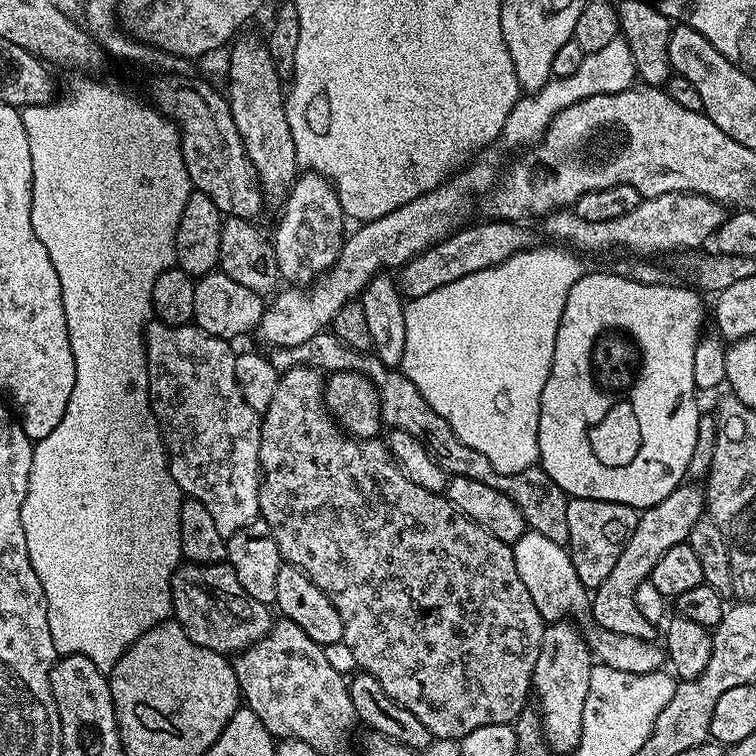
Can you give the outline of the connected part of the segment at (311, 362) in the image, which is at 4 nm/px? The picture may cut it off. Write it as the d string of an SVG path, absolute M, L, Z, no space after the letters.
M325 330L316 332L314 338L306 338L306 342L298 342L296 346L272 348L270 359L280 374L289 372L291 368L305 367L318 368L324 374L353 372L367 376L368 381L376 387L380 399L381 421L389 429L397 428L406 430L406 434L414 434L414 438L422 441L437 462L452 476L474 478L474 482L486 482L486 486L502 490L502 494L506 494L506 498L510 498L514 506L522 510L525 525L531 531L550 538L550 542L567 545L570 529L566 526L566 506L570 498L556 485L554 478L550 478L550 474L546 474L539 466L527 468L518 474L496 472L486 454L478 454L478 450L466 446L466 442L462 442L458 434L454 434L450 422L446 422L446 418L442 418L432 409L430 402L422 398L418 386L414 386L414 382L410 382L410 378L404 375L403 371L386 366L386 362L379 360L372 350L346 346L346 342L342 342L331 330Z

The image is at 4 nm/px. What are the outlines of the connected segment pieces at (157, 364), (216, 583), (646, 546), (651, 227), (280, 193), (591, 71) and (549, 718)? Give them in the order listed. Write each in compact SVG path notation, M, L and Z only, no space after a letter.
M192 322L186 324L149 323L144 334L144 345L148 359L148 389L152 395L152 409L158 422L162 425L164 447L168 450L170 474L174 478L174 482L178 482L180 491L184 493L185 497L202 502L202 506L206 506L206 510L210 510L210 518L214 518L214 522L218 526L218 534L222 534L225 538L238 534L238 530L242 530L242 526L254 522L260 516L260 482L262 479L260 475L260 422L262 416L261 413L254 410L254 407L250 406L249 402L246 402L238 378L235 377L237 353L234 349L232 350L233 345L229 341L218 338L214 334L206 334L206 330L196 327Z
M181 563L172 576L172 616L175 623L186 630L186 634L195 644L209 648L221 654L239 654L245 648L257 644L267 632L272 629L274 616L271 616L269 605L258 602L242 590L242 582L234 574L227 563L219 564L189 564Z
M696 482L680 484L673 492L666 494L662 502L643 509L640 521L630 534L630 542L618 554L618 562L614 562L614 570L610 570L606 582L599 584L590 596L590 613L596 621L595 627L614 630L614 634L630 634L630 638L642 638L655 641L658 636L657 625L646 622L642 610L638 610L636 588L651 573L654 566L658 566L658 558L670 550L670 546L685 543L694 530L694 522L698 522L706 512L706 492Z
M675 192L641 199L640 204L630 210L630 214L610 218L610 222L586 222L586 218L578 218L575 210L561 210L548 213L543 217L542 224L545 234L556 239L553 241L563 242L565 245L573 244L568 246L573 249L581 248L576 249L581 253L629 248L637 257L656 258L654 256L659 252L683 253L685 250L703 249L708 239L718 230L718 226L722 226L725 215L725 205L716 200L697 192Z
M243 36L233 39L230 44L232 57L228 60L226 87L230 114L234 114L234 126L238 126L238 134L242 134L246 154L260 179L261 192L280 202L298 177L294 134L290 134L290 122L284 109L286 88L280 85L283 84L282 78L267 43L261 37L259 40L256 36Z
M618 35L614 42L602 46L602 50L589 52L582 58L582 66L574 70L567 78L553 78L536 92L521 95L520 101L510 110L510 118L506 118L506 126L502 126L499 143L508 148L527 150L544 139L544 132L550 122L568 106L574 106L591 96L598 94L618 94L622 90L633 87L638 77L634 66L634 54L630 54L630 46L624 37Z
M568 620L549 623L540 636L540 653L532 664L532 684L536 687L536 700L540 717L544 723L544 736L553 753L575 753L582 730L582 710L586 706L586 694L590 694L590 674L594 667L594 652L589 641Z

